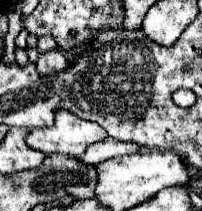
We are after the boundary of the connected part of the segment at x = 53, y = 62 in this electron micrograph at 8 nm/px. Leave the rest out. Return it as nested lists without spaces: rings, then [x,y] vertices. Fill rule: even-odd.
[[[60,50],[40,54],[40,58],[38,58],[38,62],[36,62],[38,74],[44,76],[44,78],[54,76],[56,72],[64,72],[64,70],[68,70],[68,66],[70,66],[70,64],[68,64],[68,60],[62,56]]]

